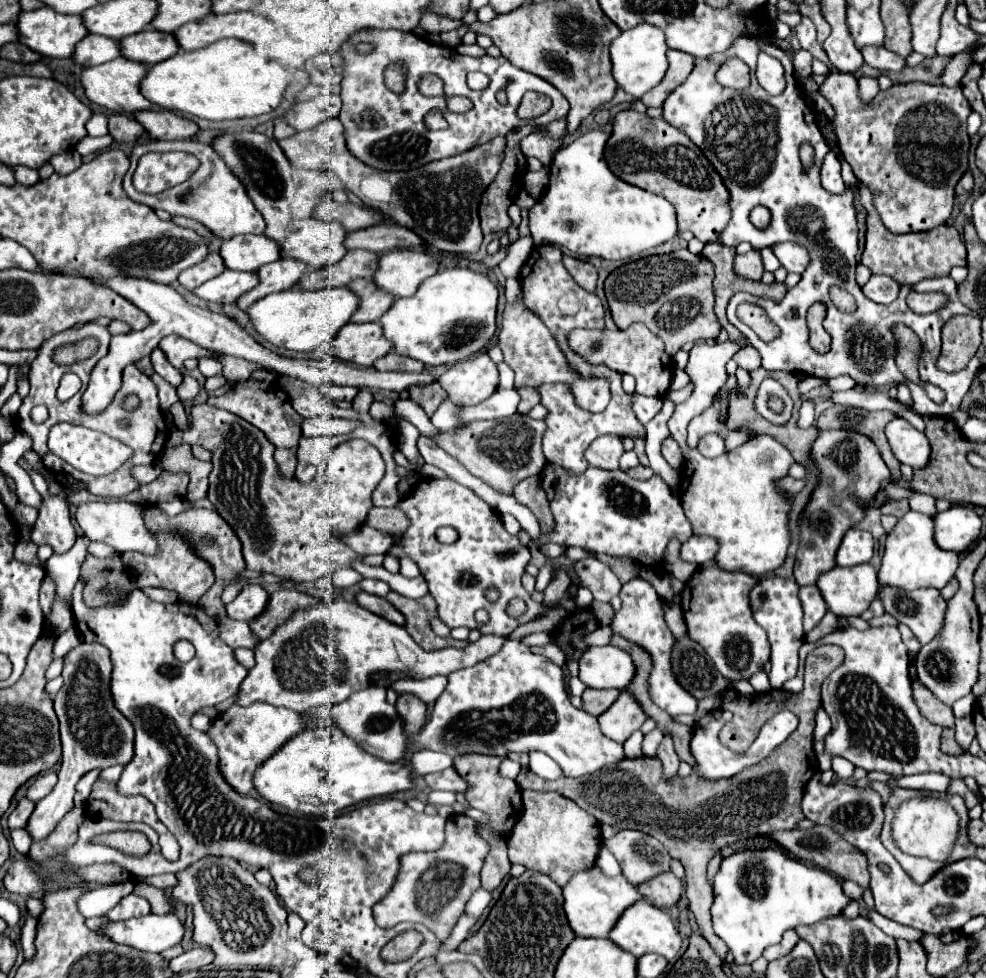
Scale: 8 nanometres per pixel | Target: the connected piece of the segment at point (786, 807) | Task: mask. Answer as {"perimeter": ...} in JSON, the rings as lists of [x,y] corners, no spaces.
{"perimeter":[[[818,646],[806,658],[806,686],[802,692],[792,694],[786,690],[768,690],[760,696],[752,696],[752,716],[764,726],[776,712],[790,710],[800,718],[798,728],[772,756],[762,760],[756,766],[742,770],[740,774],[726,780],[704,780],[692,772],[686,778],[674,776],[668,784],[662,776],[662,762],[658,758],[622,758],[612,766],[604,766],[596,774],[582,778],[558,778],[548,782],[534,772],[526,770],[518,776],[518,786],[522,790],[540,790],[540,792],[560,792],[566,798],[574,800],[582,810],[592,814],[600,824],[612,824],[616,828],[632,828],[654,836],[672,858],[680,860],[686,870],[686,896],[690,910],[696,918],[696,924],[702,936],[710,942],[714,952],[724,960],[728,946],[716,936],[712,928],[710,906],[714,902],[712,884],[706,876],[706,864],[718,850],[726,846],[740,844],[742,840],[778,832],[778,830],[796,830],[798,822],[804,820],[802,814],[802,796],[808,780],[818,772],[816,754],[812,748],[814,716],[822,706],[820,686],[830,672],[840,666],[844,652],[840,646]]]}

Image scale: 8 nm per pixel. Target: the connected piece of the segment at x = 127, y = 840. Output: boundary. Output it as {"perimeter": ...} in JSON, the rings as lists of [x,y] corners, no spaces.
{"perimeter":[[[130,830],[106,832],[106,834],[96,836],[92,842],[102,844],[102,846],[110,846],[110,848],[116,848],[122,854],[138,854],[138,856],[144,856],[152,848],[150,846],[150,840],[142,832],[130,832]]]}

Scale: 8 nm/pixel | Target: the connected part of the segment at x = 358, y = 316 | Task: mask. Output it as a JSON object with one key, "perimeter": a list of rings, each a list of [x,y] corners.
{"perimeter":[[[354,280],[352,284],[348,284],[348,288],[362,298],[360,308],[352,316],[352,322],[380,322],[382,314],[396,300],[396,296],[380,290],[372,280]]]}

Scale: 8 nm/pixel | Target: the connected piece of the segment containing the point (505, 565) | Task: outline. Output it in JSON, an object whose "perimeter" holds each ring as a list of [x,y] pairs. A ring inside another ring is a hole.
{"perimeter":[[[424,478],[412,488],[410,496],[398,502],[398,508],[408,514],[410,528],[400,538],[400,544],[394,544],[390,550],[398,558],[410,556],[412,560],[416,560],[424,580],[428,582],[430,594],[438,602],[438,616],[444,624],[448,624],[450,628],[466,626],[470,630],[480,630],[482,634],[496,634],[508,638],[514,628],[524,622],[536,620],[546,612],[544,604],[536,604],[520,582],[524,574],[522,570],[530,560],[530,550],[524,548],[518,538],[510,536],[504,530],[504,524],[496,510],[490,508],[484,500],[480,500],[472,490],[448,478]],[[440,526],[456,528],[458,540],[452,544],[436,542],[434,532]],[[488,588],[498,588],[498,604],[486,598]],[[514,596],[524,598],[528,604],[528,612],[518,620],[512,620],[506,614],[506,606]],[[478,608],[488,610],[492,618],[492,628],[480,626],[474,620],[474,612]]]}

